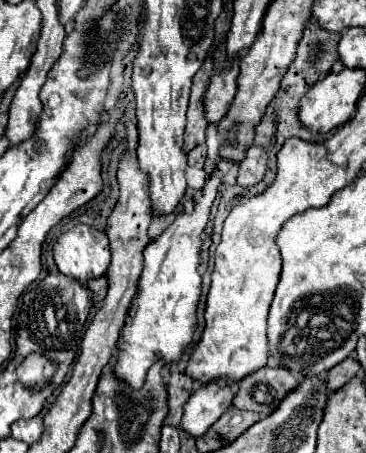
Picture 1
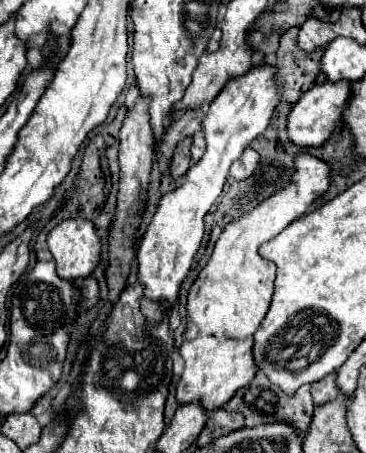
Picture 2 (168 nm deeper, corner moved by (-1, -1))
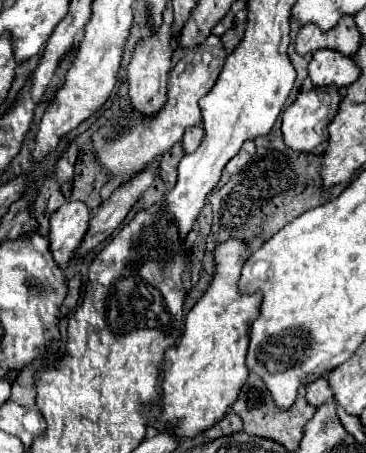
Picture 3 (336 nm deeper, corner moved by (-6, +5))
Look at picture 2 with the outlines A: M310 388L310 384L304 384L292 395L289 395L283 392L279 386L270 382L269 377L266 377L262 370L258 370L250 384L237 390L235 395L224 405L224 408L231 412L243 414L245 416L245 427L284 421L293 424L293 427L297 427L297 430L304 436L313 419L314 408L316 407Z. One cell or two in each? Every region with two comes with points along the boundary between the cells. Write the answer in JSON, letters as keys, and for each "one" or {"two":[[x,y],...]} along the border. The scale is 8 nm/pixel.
{"A":"one"}

